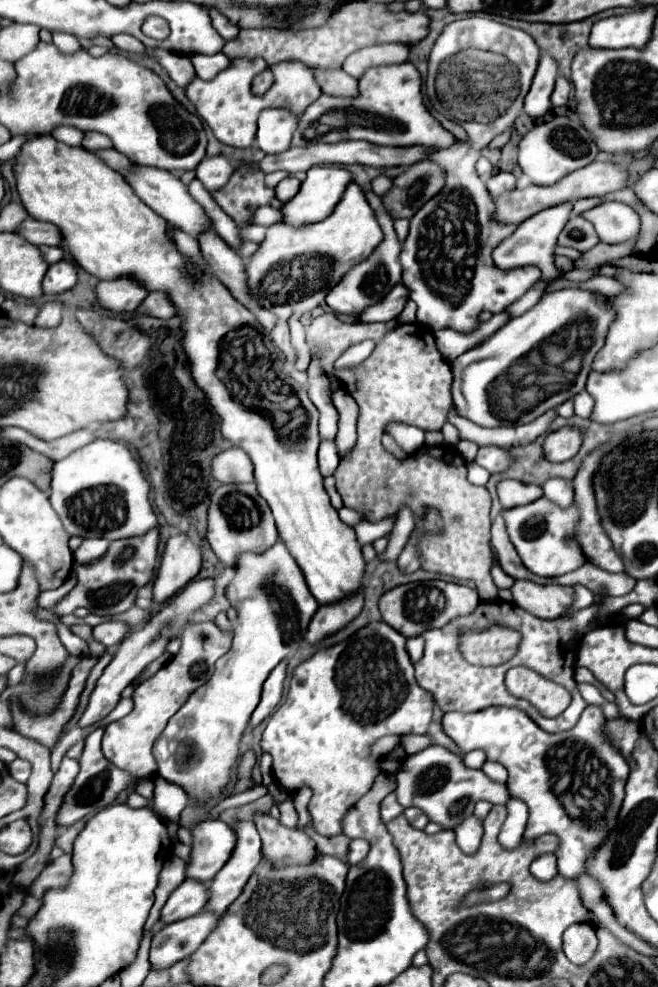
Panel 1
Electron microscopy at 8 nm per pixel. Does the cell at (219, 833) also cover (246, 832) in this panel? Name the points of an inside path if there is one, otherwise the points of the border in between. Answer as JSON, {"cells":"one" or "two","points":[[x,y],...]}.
{"cells":"two","points":[[209,884],[212,883],[217,872],[230,860],[231,854],[235,849],[237,835],[232,825]]}

